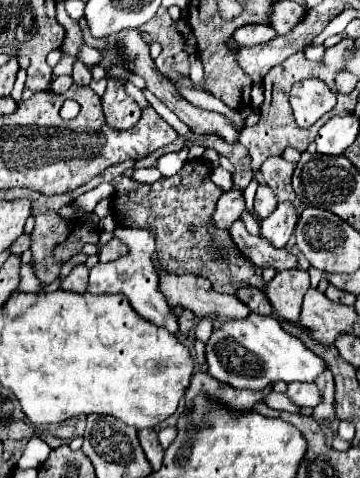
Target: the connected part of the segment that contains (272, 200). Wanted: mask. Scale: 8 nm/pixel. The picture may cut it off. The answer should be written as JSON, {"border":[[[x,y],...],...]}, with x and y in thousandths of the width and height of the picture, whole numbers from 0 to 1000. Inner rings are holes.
{"border":[[[717,389],[717,402],[711,402],[711,418],[706,418],[706,444],[733,460],[744,456],[761,435],[767,435],[772,418],[761,410],[761,402],[744,393],[744,389]]]}

